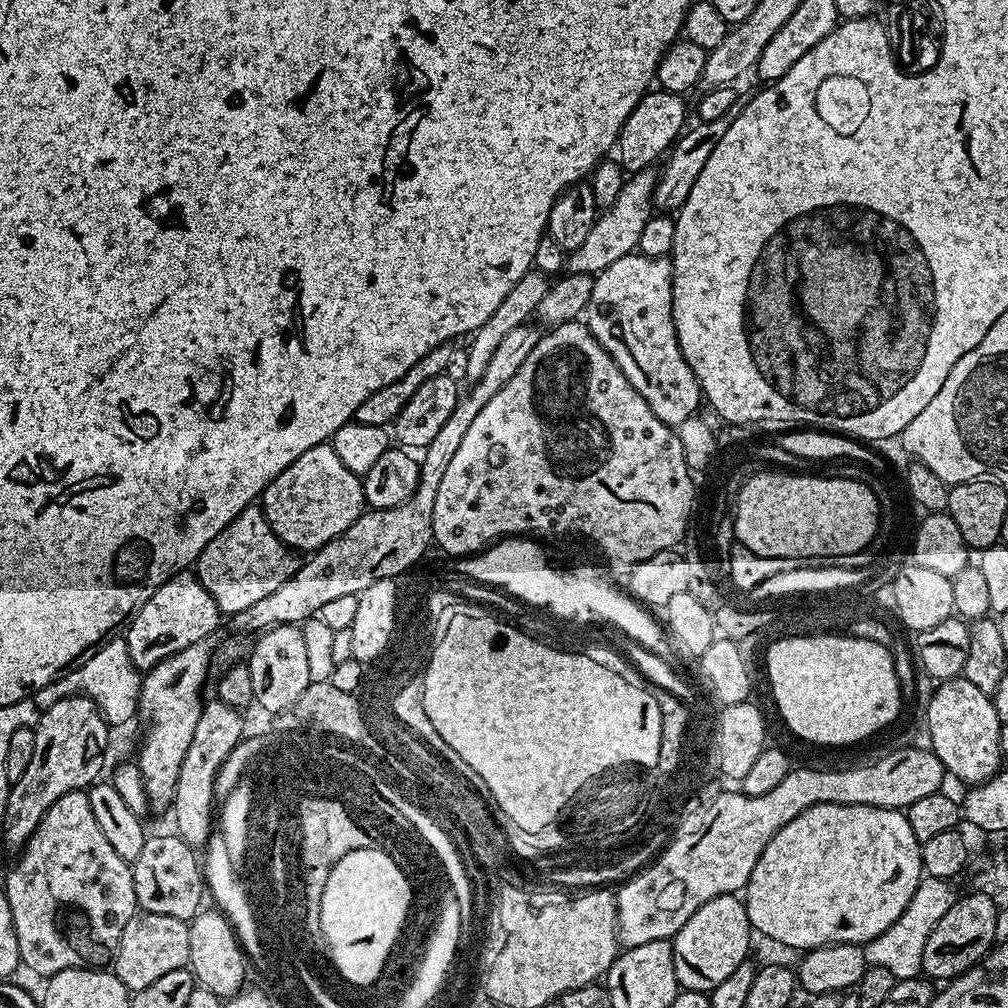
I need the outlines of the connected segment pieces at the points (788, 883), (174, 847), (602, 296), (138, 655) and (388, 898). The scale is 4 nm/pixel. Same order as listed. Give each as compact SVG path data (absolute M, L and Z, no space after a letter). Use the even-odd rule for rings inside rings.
M819 804L818 806L810 806L806 810L802 810L802 814L798 814L798 818L794 818L794 822L786 822L786 826L782 826L778 830L778 834L774 834L774 838L770 838L770 842L766 842L766 850L762 850L762 854L748 879L746 885L748 896L743 897L744 909L748 911L748 923L759 935L761 932L762 935L769 936L774 943L785 944L788 948L807 950L809 948L821 948L823 944L866 945L874 938L878 938L878 934L882 934L882 930L894 926L894 922L898 922L902 910L906 910L910 898L914 898L922 879L920 845L921 841L914 838L914 830L910 830L907 815L895 808L879 808L878 806L866 806L865 804Z
M178 834L172 836L149 835L142 846L142 854L132 864L132 877L134 878L134 894L136 903L141 909L150 914L166 914L170 918L178 918L190 922L201 911L204 898L206 900L205 876L202 871L202 860L198 858L197 849Z
M631 254L597 273L594 276L594 290L590 290L586 323L606 354L614 358L618 370L626 374L630 386L634 386L634 390L646 398L650 410L654 410L662 422L678 426L697 415L696 407L702 404L702 393L698 378L694 370L690 370L676 337L672 313L672 261L667 255L648 257Z
M185 570L172 576L138 610L132 623L126 629L126 639L130 658L139 670L153 668L158 662L170 658L170 654L178 654L178 650L186 650L186 646L194 646L194 642L209 639L212 631L220 624L222 613L220 607L210 598L210 590L202 586L195 571Z
M356 849L332 866L321 898L321 926L332 939L334 959L351 981L359 982L386 968L388 955L408 920L413 885L381 849Z

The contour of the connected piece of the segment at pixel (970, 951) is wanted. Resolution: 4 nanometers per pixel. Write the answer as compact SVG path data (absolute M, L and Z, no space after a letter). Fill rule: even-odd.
M974 891L966 894L952 902L926 942L922 954L923 975L933 981L956 979L966 969L975 967L983 960L997 941L999 905L988 894Z

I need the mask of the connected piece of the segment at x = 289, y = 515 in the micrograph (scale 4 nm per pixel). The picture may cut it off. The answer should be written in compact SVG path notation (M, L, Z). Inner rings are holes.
M325 442L306 450L294 462L290 462L290 466L286 466L286 470L282 470L282 474L278 474L274 482L270 482L270 486L264 490L262 507L264 516L282 543L293 550L311 554L341 536L362 515L366 508L364 486L361 477L342 466L342 458L334 454L331 443Z

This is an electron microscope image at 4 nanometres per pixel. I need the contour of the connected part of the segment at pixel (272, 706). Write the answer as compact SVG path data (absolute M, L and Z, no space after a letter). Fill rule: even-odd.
M278 624L274 628L261 631L255 640L256 645L253 648L251 645L246 656L250 682L254 682L253 701L257 705L260 703L268 712L284 712L287 708L295 709L303 692L312 683L302 630L295 624Z

